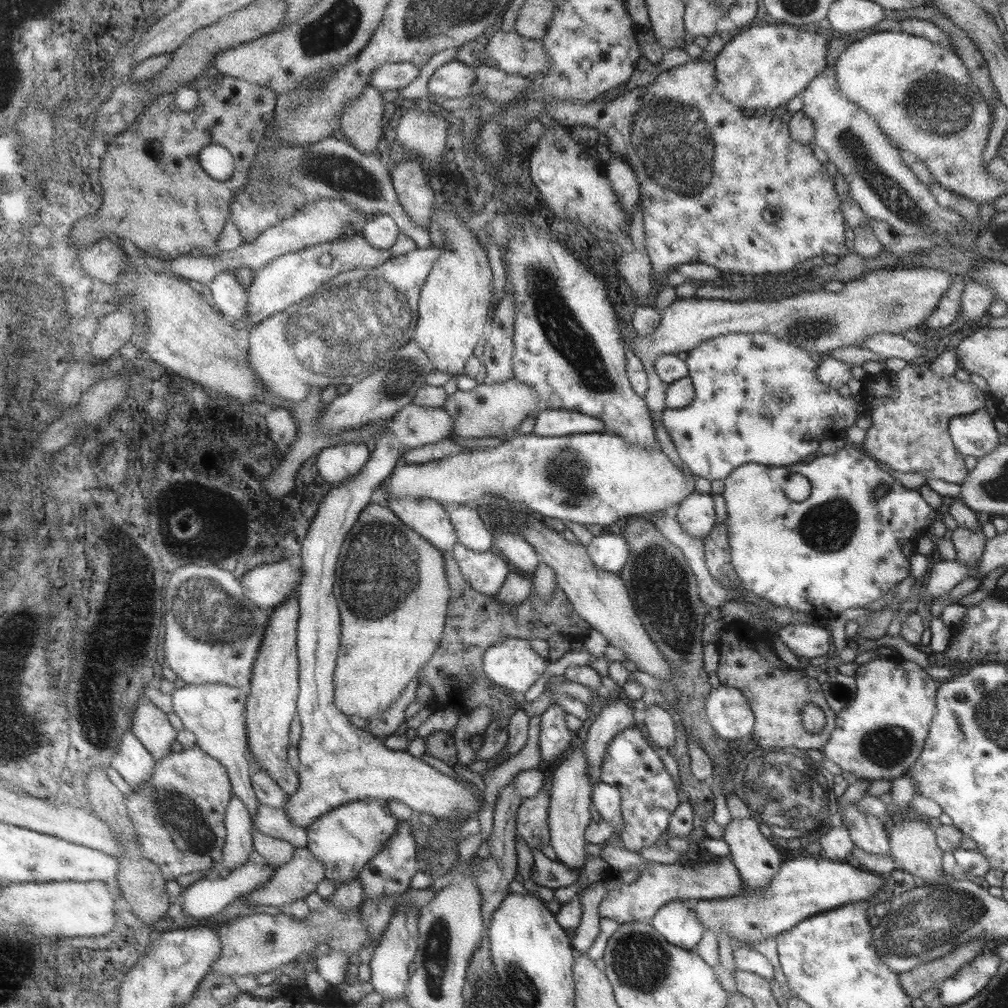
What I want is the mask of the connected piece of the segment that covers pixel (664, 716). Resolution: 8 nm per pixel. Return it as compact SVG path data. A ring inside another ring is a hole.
M651 705L645 706L644 714L643 722L649 738L661 748L671 746L675 736L675 722L669 712L663 707Z

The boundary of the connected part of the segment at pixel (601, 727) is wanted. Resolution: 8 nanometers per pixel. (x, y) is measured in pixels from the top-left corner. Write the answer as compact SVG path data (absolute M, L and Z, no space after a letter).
M612 698L609 705L605 705L589 726L582 750L586 754L586 770L590 782L599 780L602 758L606 746L617 732L633 725L631 709L619 698Z

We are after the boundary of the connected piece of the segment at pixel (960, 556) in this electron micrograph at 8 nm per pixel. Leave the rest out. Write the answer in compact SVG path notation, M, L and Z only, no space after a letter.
M963 526L948 532L948 537L955 549L955 560L966 566L974 566L981 558L984 544L987 542L980 529L967 530Z

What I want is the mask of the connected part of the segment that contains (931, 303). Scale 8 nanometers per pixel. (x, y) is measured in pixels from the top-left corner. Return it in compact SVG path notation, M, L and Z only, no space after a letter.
M901 267L900 269L877 269L864 274L861 280L850 280L843 284L839 292L829 292L824 290L801 291L790 297L781 297L775 300L745 299L742 301L718 301L713 299L675 299L660 314L660 325L649 335L630 338L626 344L627 348L633 350L635 356L641 360L641 364L646 372L648 386L645 392L645 401L649 413L653 416L651 425L653 426L653 437L670 460L680 468L682 460L678 457L674 443L667 434L665 427L661 424L661 419L657 418L665 407L665 391L668 388L666 383L661 383L655 373L654 362L659 353L679 353L692 350L695 346L717 336L730 333L759 333L765 332L775 338L793 343L805 351L824 353L836 348L859 347L865 336L877 335L881 333L900 334L903 331L925 330L927 317L936 309L937 303L949 285L957 278L957 274L937 270L936 268Z

